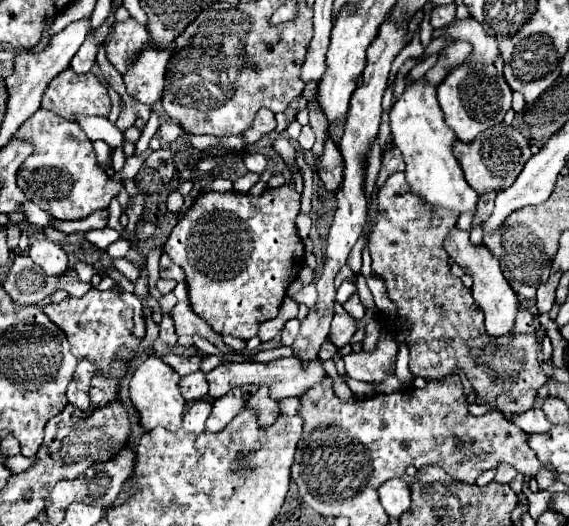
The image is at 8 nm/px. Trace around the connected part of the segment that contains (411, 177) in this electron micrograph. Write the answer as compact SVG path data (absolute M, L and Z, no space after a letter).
M417 79L405 87L405 93L391 109L391 131L393 145L399 147L407 165L407 183L419 197L431 205L439 205L455 213L475 211L479 197L465 181L461 165L453 155L455 133L443 121L443 111L437 103L433 85L429 85L425 79Z

